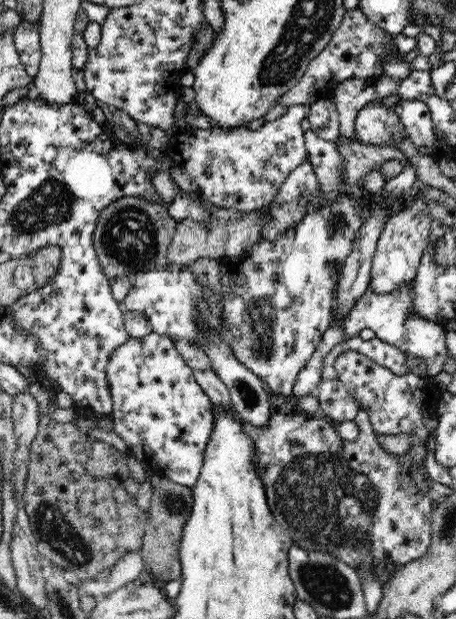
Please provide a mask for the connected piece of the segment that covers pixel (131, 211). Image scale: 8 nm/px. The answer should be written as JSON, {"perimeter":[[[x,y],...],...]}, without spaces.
{"perimeter":[[[122,197],[104,207],[98,215],[92,240],[96,256],[109,278],[129,276],[160,270],[165,265],[168,246],[174,237],[177,220],[169,214],[168,206],[142,201],[137,197]]]}

